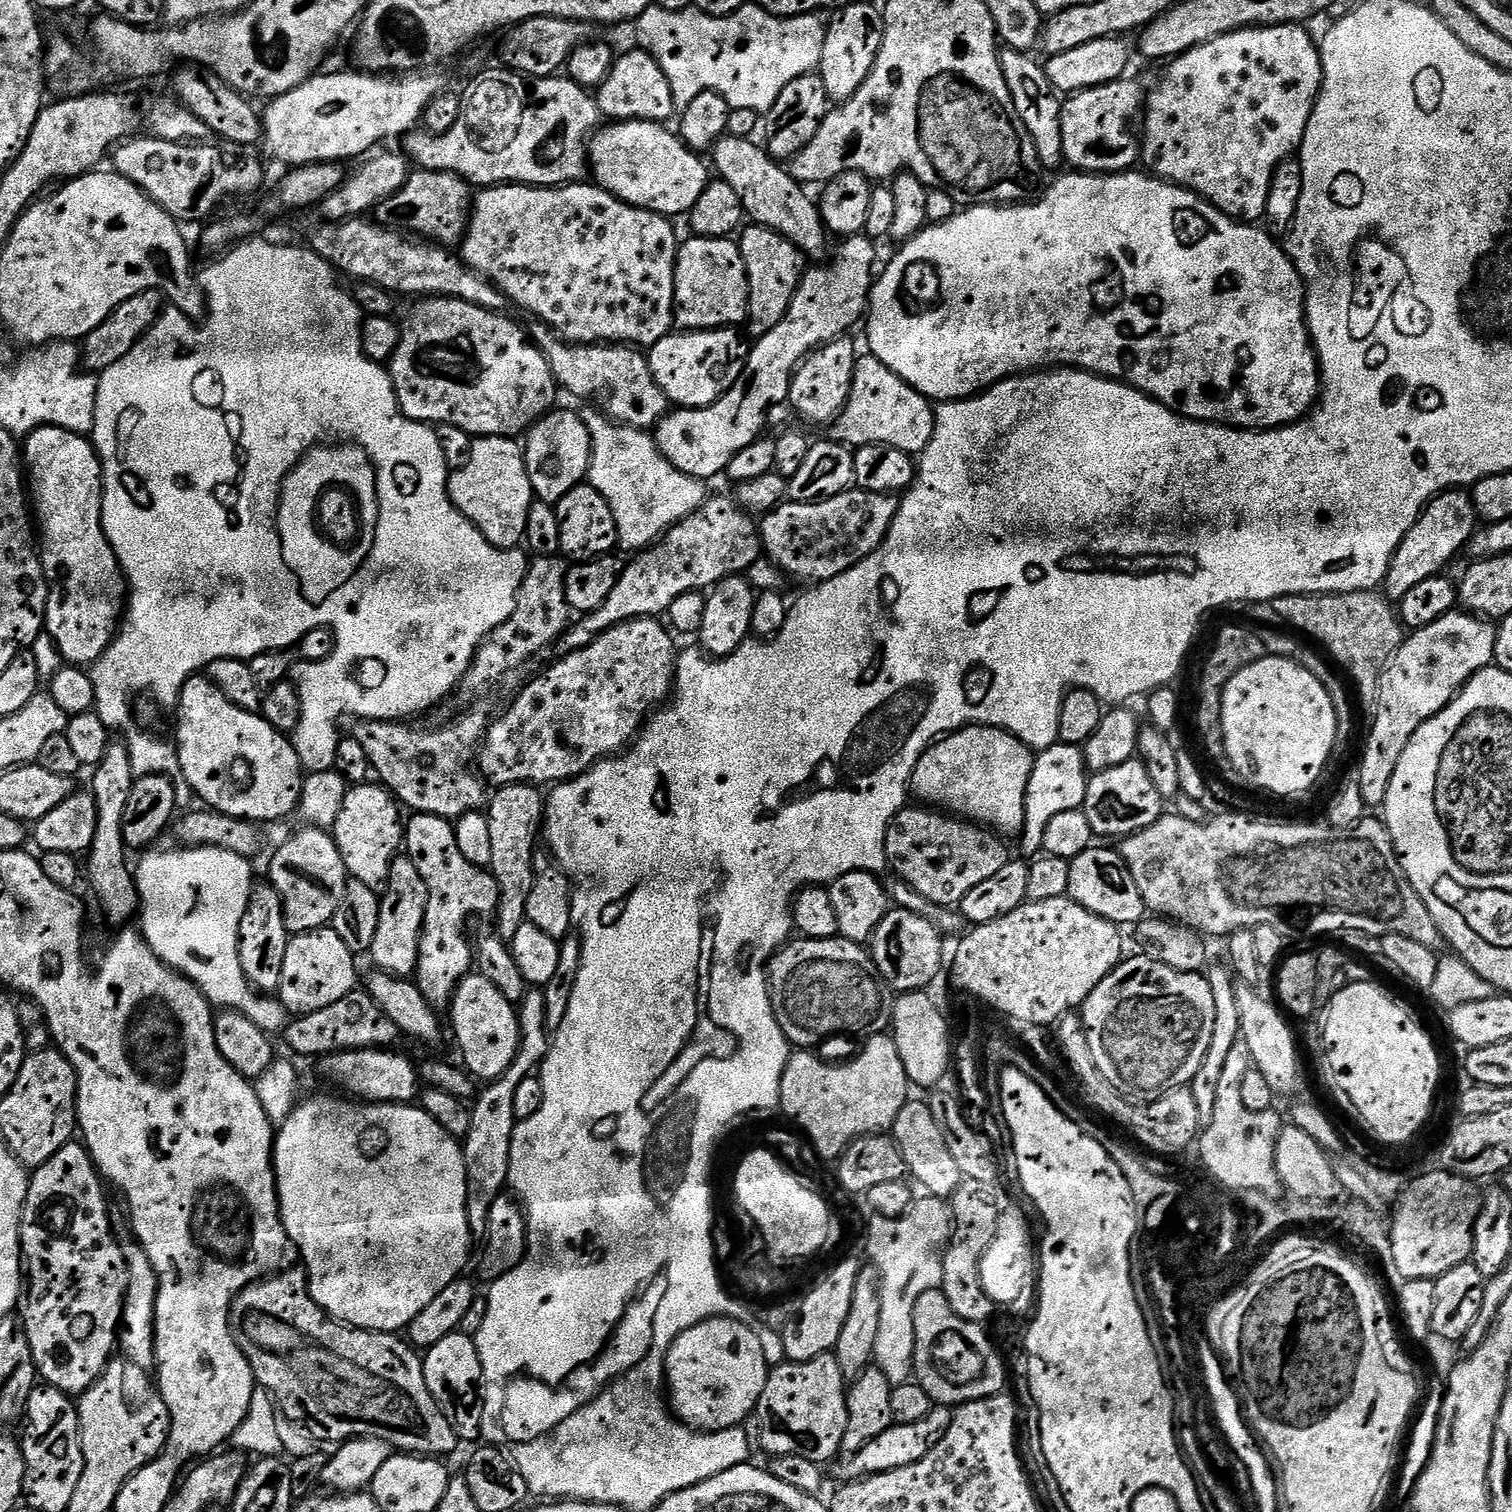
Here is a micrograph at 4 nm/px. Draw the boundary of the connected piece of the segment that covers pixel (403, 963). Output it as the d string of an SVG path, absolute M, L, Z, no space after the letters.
M397 854L389 866L389 874L380 896L378 930L374 930L374 942L370 957L377 969L390 976L408 978L415 973L417 956L420 953L420 935L424 929L428 891L418 866L407 854Z

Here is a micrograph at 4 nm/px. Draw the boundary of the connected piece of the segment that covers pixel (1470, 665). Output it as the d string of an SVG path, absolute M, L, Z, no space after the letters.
M1453 610L1438 622L1430 622L1430 626L1415 629L1393 654L1380 675L1380 690L1374 701L1376 717L1372 720L1368 749L1360 760L1358 783L1369 809L1383 805L1398 758L1402 758L1402 750L1406 750L1413 734L1431 716L1437 716L1475 672L1495 661L1497 631L1497 625L1487 619Z

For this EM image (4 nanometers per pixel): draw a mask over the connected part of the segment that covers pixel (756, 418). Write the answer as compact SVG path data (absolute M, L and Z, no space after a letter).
M861 234L859 236L850 236L839 241L840 249L836 252L836 257L833 258L829 264L824 264L821 268L812 268L809 267L805 271L804 275L800 277L800 285L796 288L796 293L794 298L790 302L790 306L786 310L786 314L782 318L782 322L778 322L778 326L767 329L763 333L764 336L761 338L757 344L753 343L748 350L748 361L746 366L742 370L742 374L738 378L738 382L734 382L734 386L728 391L725 396L718 398L718 402L714 402L710 406L705 408L676 408L675 410L669 411L663 418L660 420L659 424L656 425L654 429L654 439L656 442L656 449L664 458L669 462L670 466L676 467L682 474L688 475L690 478L694 478L698 481L710 482L714 479L715 476L723 477L728 471L730 466L730 458L734 458L734 454L738 454L738 450L746 450L746 446L753 444L755 440L761 439L765 435L764 432L764 423L768 420L768 411L771 408L776 408L781 403L782 405L787 401L788 391L792 385L792 378L796 375L797 368L803 364L804 359L810 355L810 353L815 352L817 348L820 348L824 344L831 344L833 340L839 340L845 334L851 333L848 332L856 323L861 323L862 317L865 315L867 306L868 306L868 297L872 291L872 286L874 283L874 271L872 272L872 267L876 264L876 248L877 245L873 241L869 240L867 235Z

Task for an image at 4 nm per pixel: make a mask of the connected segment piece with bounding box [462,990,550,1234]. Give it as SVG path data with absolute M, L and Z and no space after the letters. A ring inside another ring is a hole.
M529 990L524 993L518 1005L520 1018L520 1041L518 1054L514 1054L514 1062L498 1079L491 1081L488 1088L477 1095L470 1111L470 1130L462 1137L464 1161L466 1162L466 1214L468 1226L473 1233L483 1233L490 1206L502 1195L505 1195L510 1170L510 1146L512 1135L517 1126L514 1114L514 1093L522 1083L522 1078L533 1075L548 1057L550 1033L546 1026L546 1004L543 991Z

